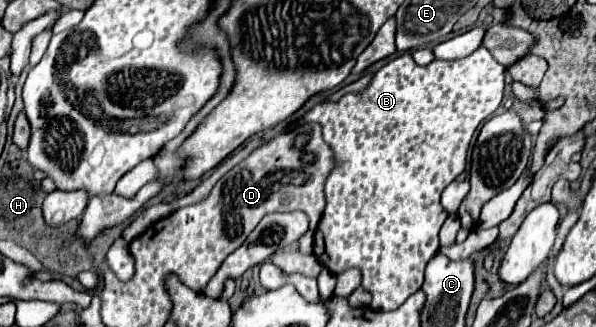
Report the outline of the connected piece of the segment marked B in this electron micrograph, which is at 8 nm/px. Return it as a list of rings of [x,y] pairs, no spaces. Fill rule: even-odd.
[[[479,47],[477,51],[473,51],[465,59],[433,61],[427,67],[419,67],[409,53],[403,53],[403,55],[395,57],[393,61],[389,61],[385,67],[381,67],[373,75],[369,87],[365,87],[363,91],[347,93],[347,95],[343,95],[335,103],[318,104],[301,118],[300,121],[302,123],[318,122],[321,124],[323,138],[326,143],[333,147],[335,157],[337,157],[337,167],[333,169],[333,173],[329,175],[329,179],[325,183],[325,201],[327,201],[327,205],[325,205],[325,215],[323,215],[323,219],[317,225],[317,231],[315,231],[313,253],[321,261],[321,265],[327,267],[331,273],[341,273],[345,269],[359,267],[361,273],[363,273],[363,287],[373,295],[371,309],[375,309],[375,311],[393,311],[401,303],[405,303],[409,295],[413,295],[415,291],[421,289],[425,265],[439,249],[439,237],[437,235],[439,235],[439,229],[441,229],[443,221],[447,219],[447,211],[441,207],[441,201],[439,201],[441,199],[441,191],[465,169],[467,149],[469,149],[471,137],[473,137],[475,129],[479,127],[479,123],[483,119],[487,119],[491,113],[495,113],[495,109],[501,105],[501,99],[503,99],[503,77],[505,77],[505,67],[499,65],[485,47]]]

